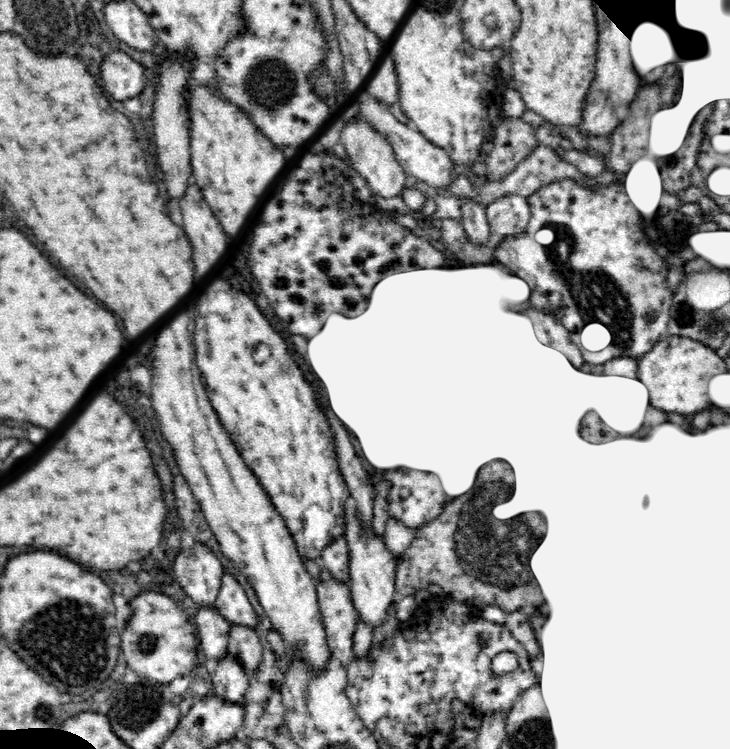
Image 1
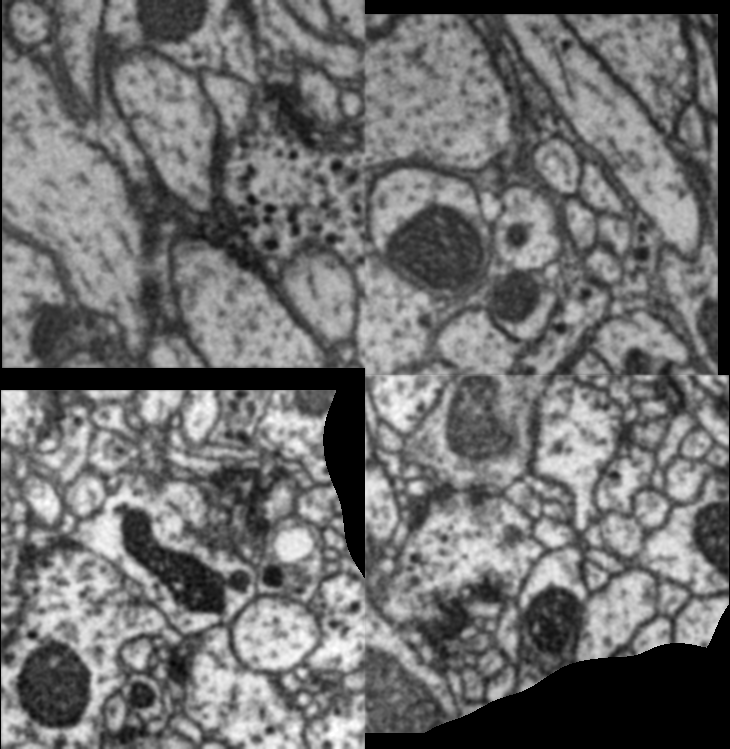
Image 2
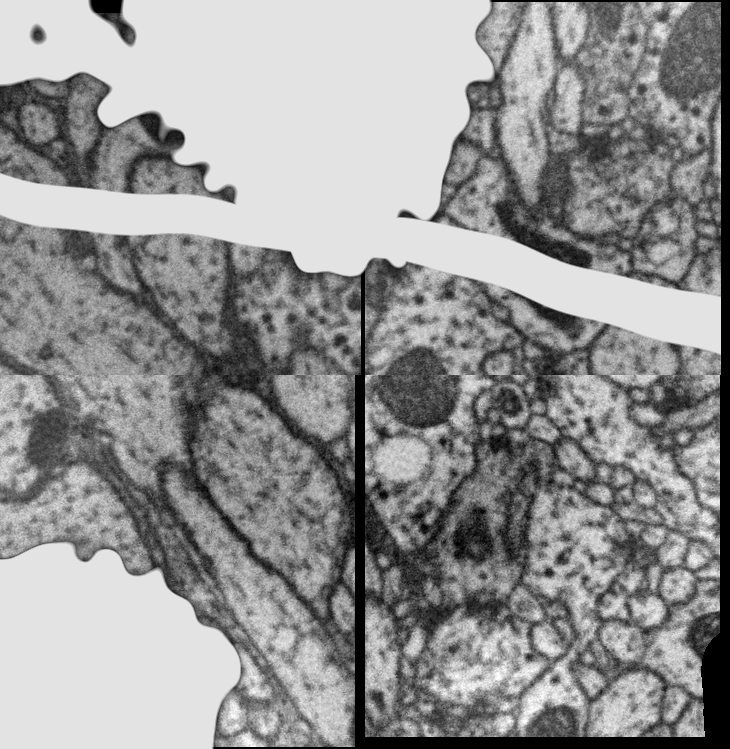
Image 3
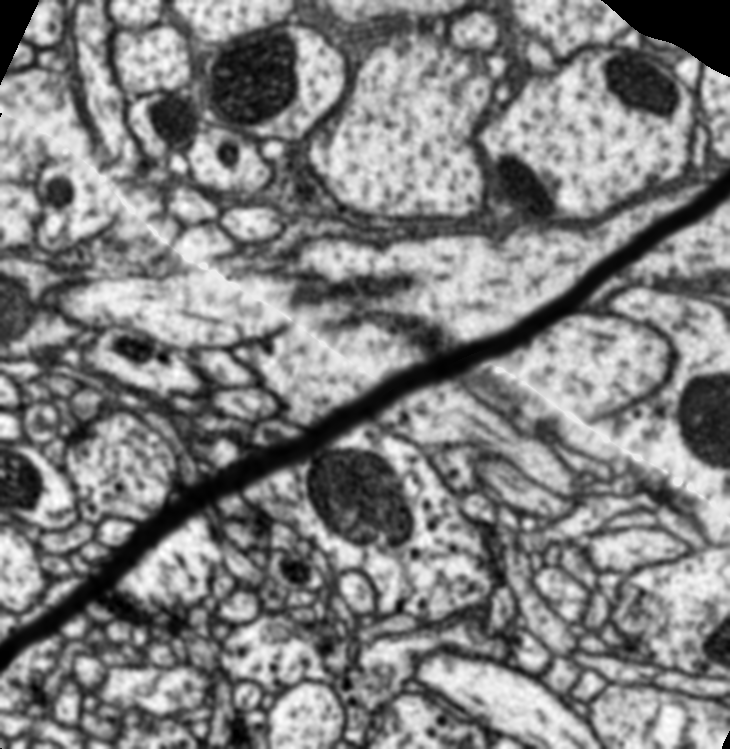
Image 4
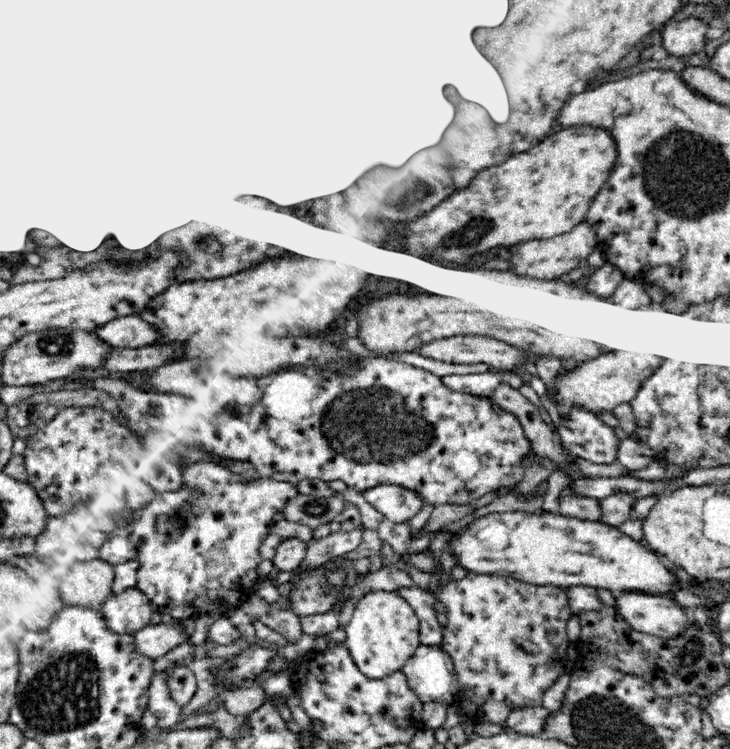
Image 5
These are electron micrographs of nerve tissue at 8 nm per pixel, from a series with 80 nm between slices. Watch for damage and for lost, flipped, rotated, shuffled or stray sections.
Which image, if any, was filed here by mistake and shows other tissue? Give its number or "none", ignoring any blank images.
none

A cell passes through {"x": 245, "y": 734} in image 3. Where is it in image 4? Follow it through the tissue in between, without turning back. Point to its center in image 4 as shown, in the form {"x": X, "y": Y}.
{"x": 146, "y": 201}

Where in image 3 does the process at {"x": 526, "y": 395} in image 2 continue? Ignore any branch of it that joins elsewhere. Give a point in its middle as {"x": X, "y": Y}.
{"x": 472, "y": 552}

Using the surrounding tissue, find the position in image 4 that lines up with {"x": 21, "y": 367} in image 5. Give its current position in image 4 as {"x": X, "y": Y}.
{"x": 89, "y": 356}

